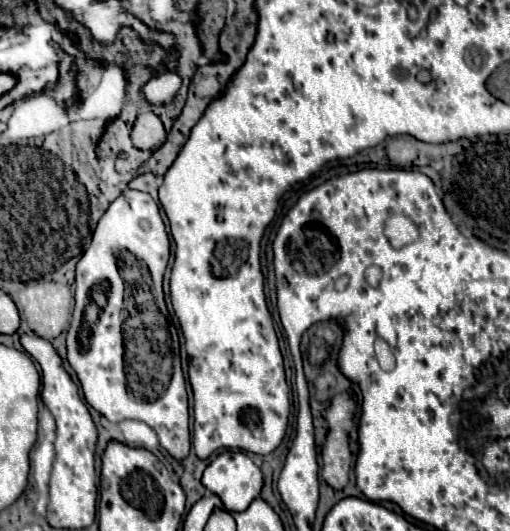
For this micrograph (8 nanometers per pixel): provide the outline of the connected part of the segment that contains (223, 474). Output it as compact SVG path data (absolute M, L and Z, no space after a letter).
M225 450L207 464L201 482L221 498L225 510L241 512L259 496L263 474L243 452Z

